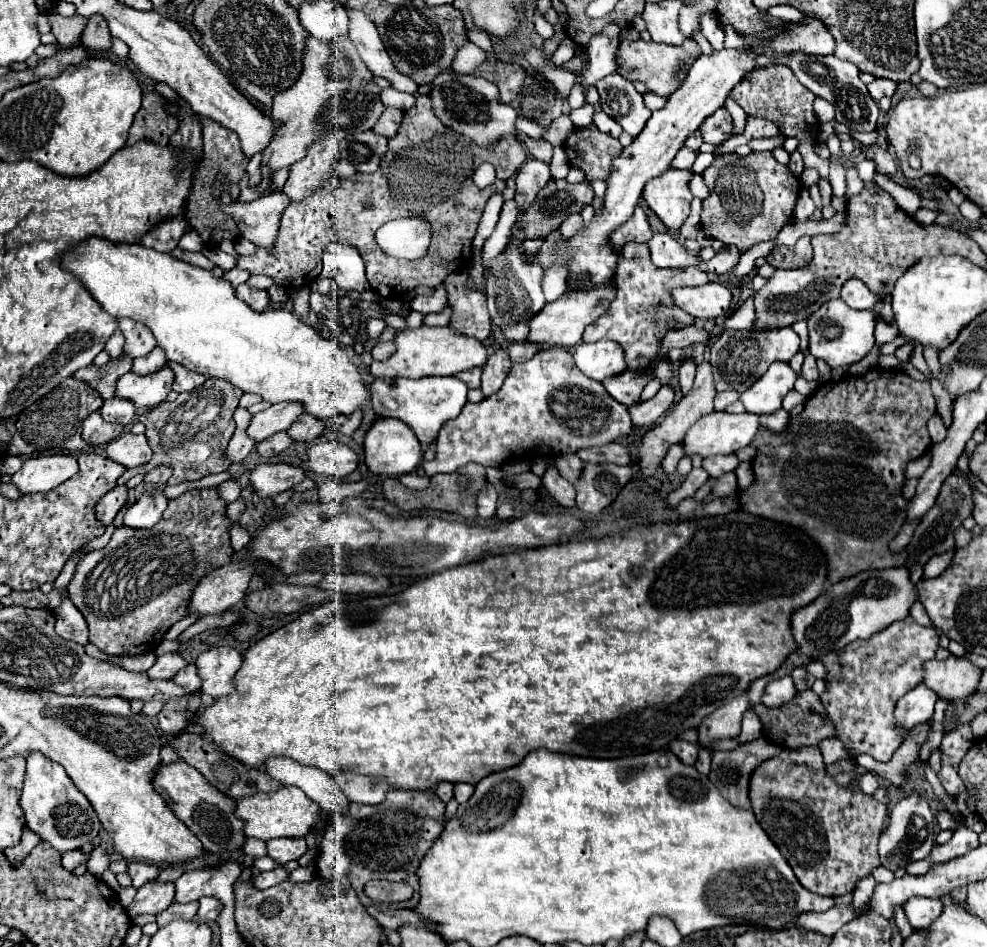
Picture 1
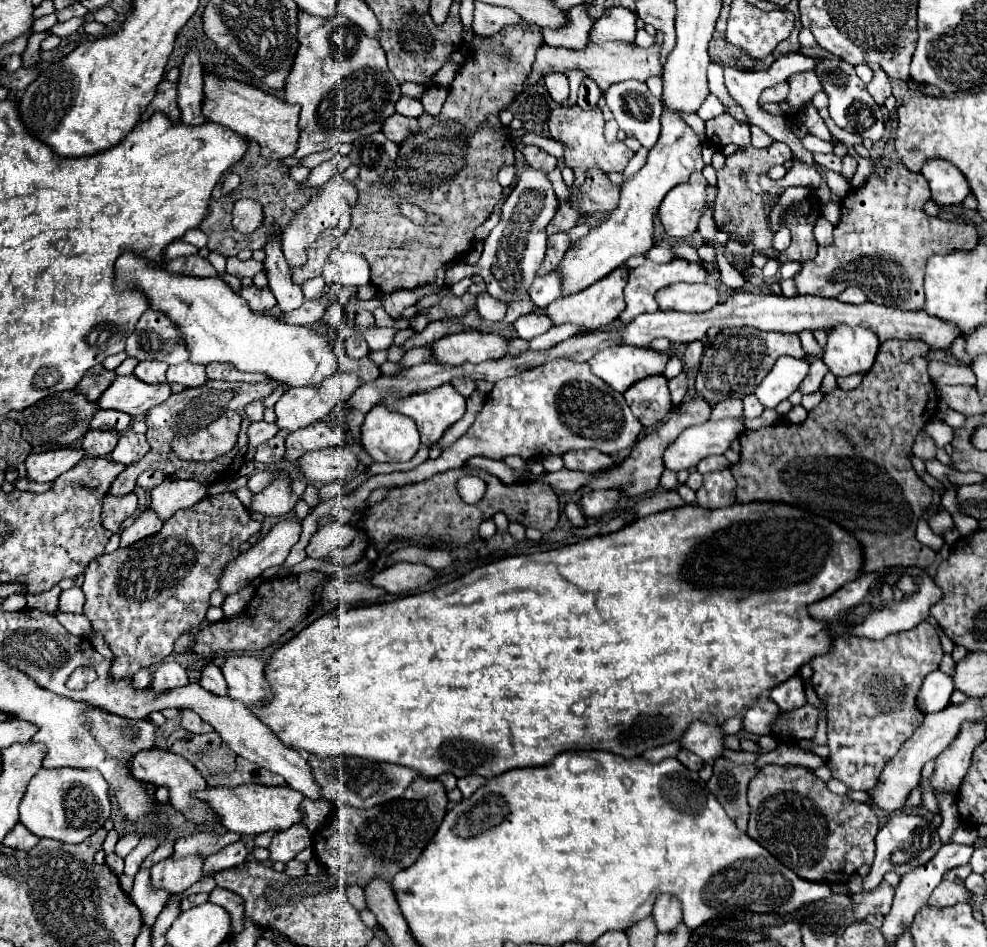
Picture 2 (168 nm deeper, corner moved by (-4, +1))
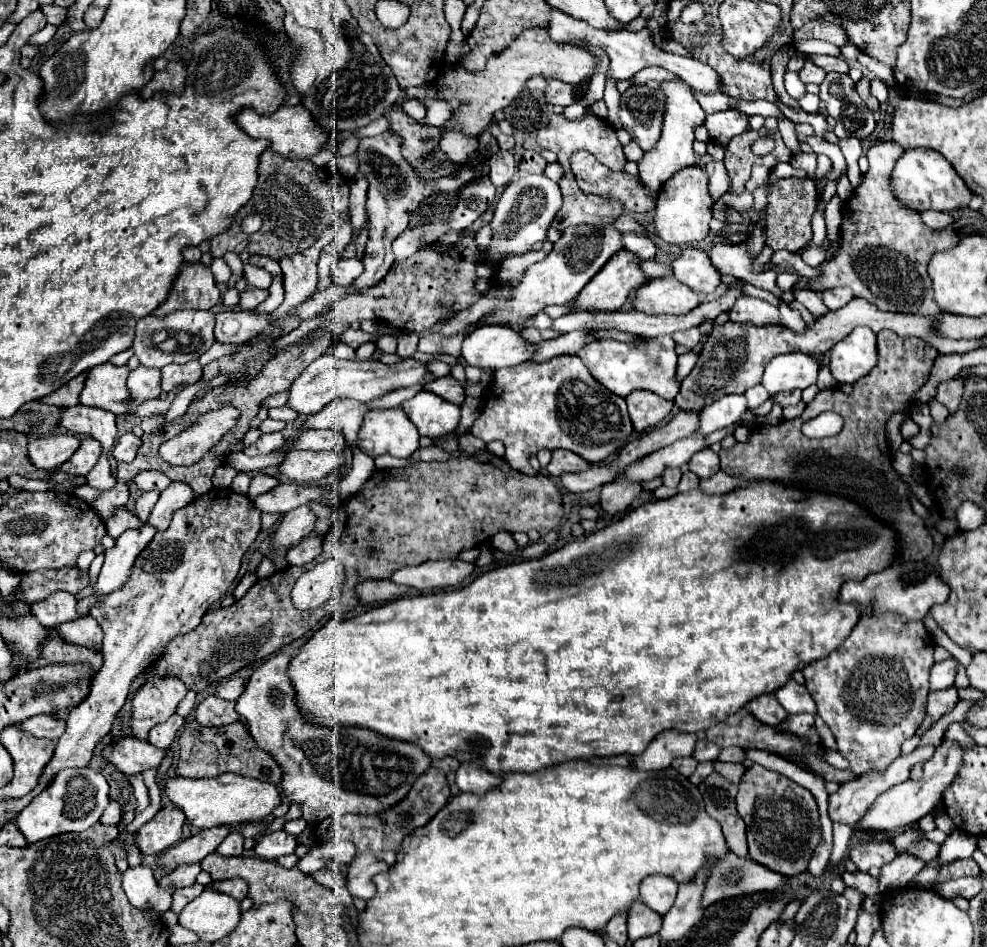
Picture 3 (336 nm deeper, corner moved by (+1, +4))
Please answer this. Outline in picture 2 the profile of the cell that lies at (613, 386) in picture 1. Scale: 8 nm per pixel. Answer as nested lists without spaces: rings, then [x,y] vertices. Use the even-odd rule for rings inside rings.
[[[644,377],[626,389],[624,399],[644,427],[658,425],[672,409],[666,377]]]

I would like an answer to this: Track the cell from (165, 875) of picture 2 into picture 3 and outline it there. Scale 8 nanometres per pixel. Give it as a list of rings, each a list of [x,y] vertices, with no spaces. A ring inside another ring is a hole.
[[[215,826],[213,830],[203,830],[183,842],[179,842],[177,846],[161,852],[157,856],[157,866],[163,872],[171,872],[185,862],[187,864],[199,862],[207,854],[215,852],[215,848],[221,844],[221,840],[225,840],[225,836],[229,836],[229,826]]]

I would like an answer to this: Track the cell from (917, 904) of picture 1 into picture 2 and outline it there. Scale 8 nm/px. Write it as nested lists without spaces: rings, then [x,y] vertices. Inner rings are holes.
[[[942,881],[930,895],[928,899],[928,907],[936,907],[936,909],[942,909],[942,907],[948,907],[948,905],[956,905],[960,901],[970,901],[970,893],[966,891],[964,885],[954,885],[954,883],[948,883],[948,881]]]

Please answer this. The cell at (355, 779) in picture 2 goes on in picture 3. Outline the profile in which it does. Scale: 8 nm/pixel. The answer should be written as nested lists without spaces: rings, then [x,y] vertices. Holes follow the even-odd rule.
[[[275,654],[261,668],[253,670],[247,680],[247,688],[237,700],[237,712],[247,722],[249,734],[255,738],[257,746],[273,756],[281,766],[283,794],[299,804],[303,810],[303,820],[307,824],[321,822],[329,816],[339,814],[381,814],[389,806],[395,806],[411,790],[413,782],[431,766],[431,758],[417,746],[409,742],[397,742],[393,738],[381,738],[373,730],[361,730],[361,726],[343,726],[341,730],[325,730],[325,726],[309,726],[301,712],[297,710],[297,696],[293,694],[293,684],[289,682],[287,668],[293,654]]]

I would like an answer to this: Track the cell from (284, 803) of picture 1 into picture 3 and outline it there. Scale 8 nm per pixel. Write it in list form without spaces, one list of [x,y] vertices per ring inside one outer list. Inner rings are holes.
[[[221,774],[215,778],[171,778],[165,782],[167,798],[179,806],[185,814],[189,824],[199,830],[213,828],[213,826],[237,826],[245,822],[261,822],[265,820],[275,806],[281,804],[279,790],[275,784],[267,784],[255,778],[245,778],[239,774]]]

